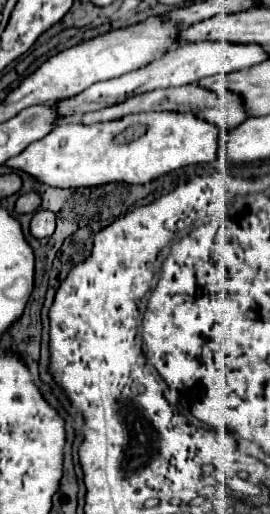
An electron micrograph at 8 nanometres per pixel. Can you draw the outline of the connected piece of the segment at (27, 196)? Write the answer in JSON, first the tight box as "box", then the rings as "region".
{"box":[16,193,42,213],"region":[[[24,193],[16,201],[16,213],[34,213],[42,205],[42,197],[38,193]]]}

